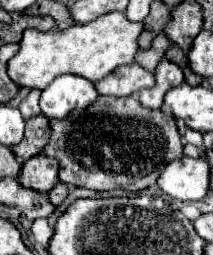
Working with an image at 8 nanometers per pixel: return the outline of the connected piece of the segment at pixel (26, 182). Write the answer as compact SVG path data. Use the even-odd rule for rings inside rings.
M32 156L32 160L26 160L22 164L18 182L24 188L36 190L40 194L46 194L52 186L58 184L58 162L48 156Z

